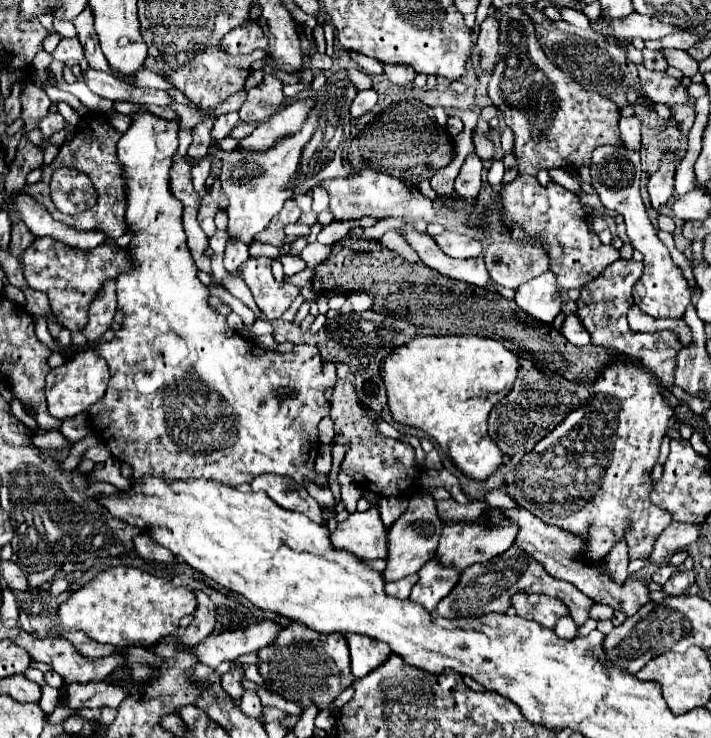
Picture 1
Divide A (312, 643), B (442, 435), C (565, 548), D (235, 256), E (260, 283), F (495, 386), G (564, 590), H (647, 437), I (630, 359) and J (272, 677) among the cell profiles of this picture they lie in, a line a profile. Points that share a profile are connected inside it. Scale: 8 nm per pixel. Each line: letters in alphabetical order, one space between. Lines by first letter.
A J
B F
C
D
E
G
H I

